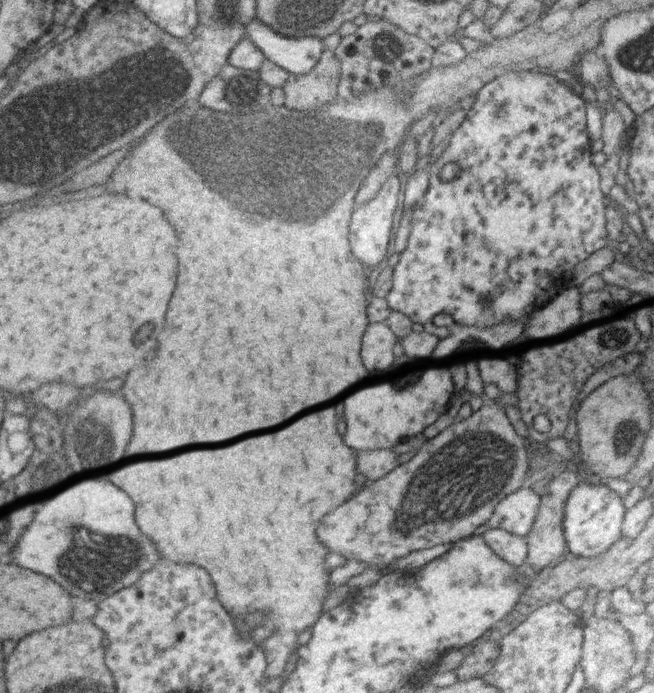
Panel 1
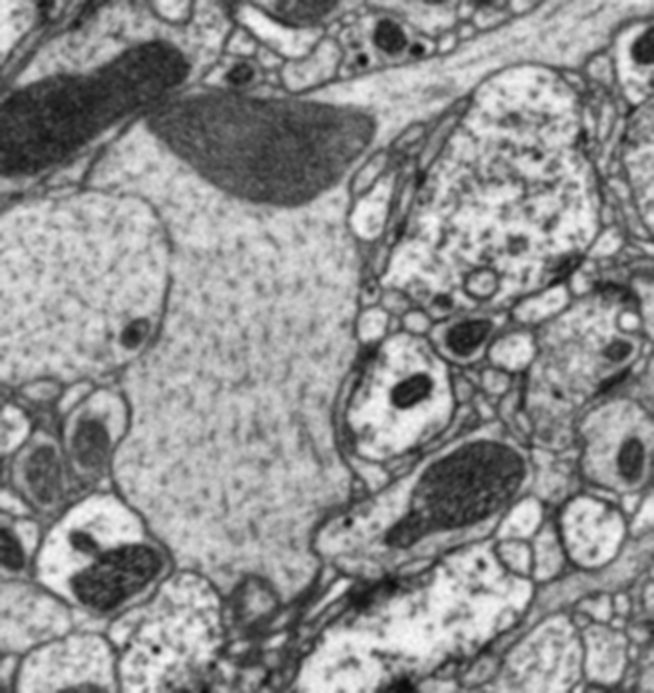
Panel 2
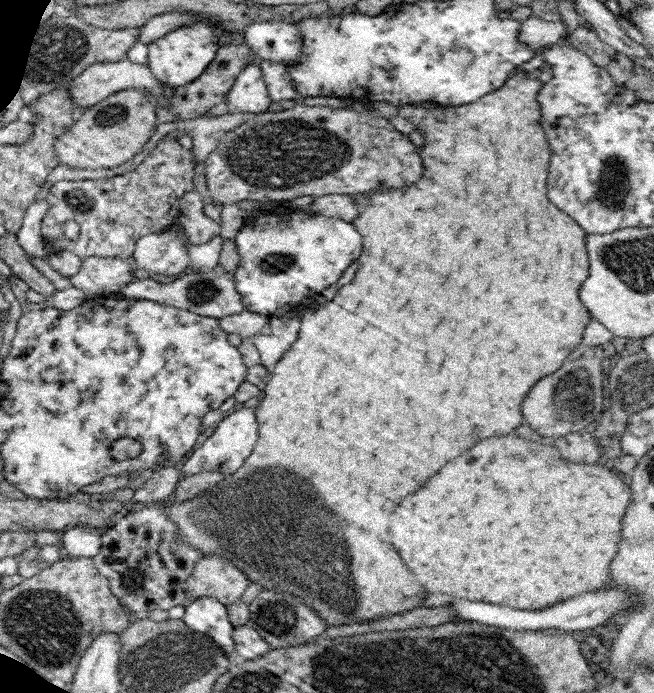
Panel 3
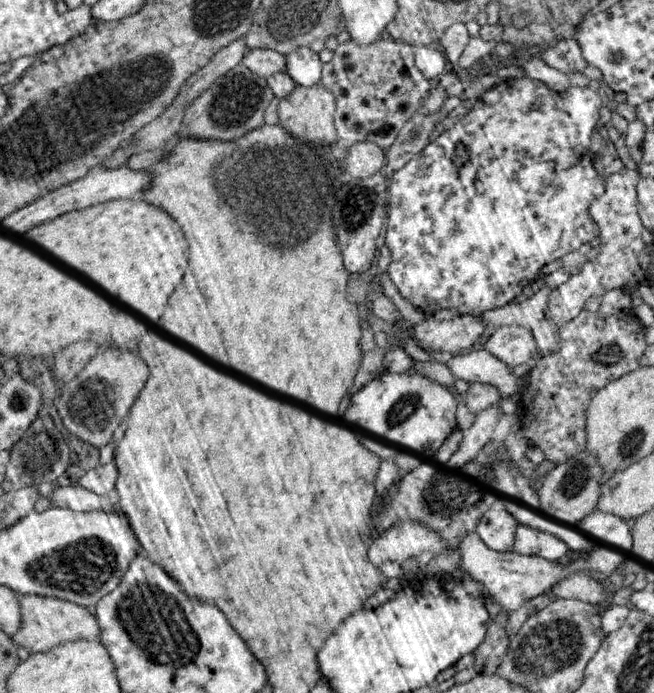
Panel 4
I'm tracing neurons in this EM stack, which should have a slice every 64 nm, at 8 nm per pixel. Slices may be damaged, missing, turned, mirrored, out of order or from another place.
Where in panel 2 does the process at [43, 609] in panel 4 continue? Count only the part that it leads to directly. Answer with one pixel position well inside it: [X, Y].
[17, 617]

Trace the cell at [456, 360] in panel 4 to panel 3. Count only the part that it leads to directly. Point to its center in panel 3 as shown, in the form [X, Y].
[207, 253]

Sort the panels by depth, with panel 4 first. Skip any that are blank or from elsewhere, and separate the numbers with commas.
4, 3, 1, 2

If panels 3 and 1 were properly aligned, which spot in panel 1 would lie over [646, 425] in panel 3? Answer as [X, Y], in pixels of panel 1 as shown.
[15, 449]

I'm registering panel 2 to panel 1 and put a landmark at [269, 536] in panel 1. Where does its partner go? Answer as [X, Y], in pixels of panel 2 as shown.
[272, 547]

